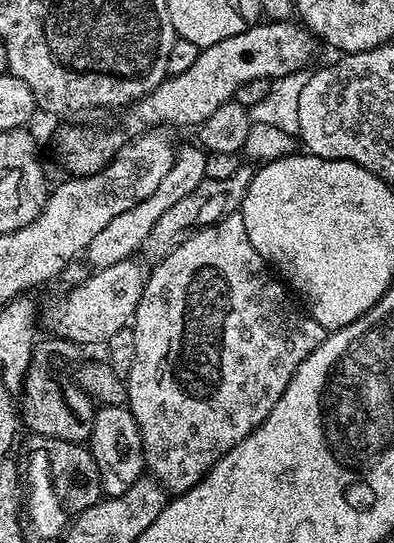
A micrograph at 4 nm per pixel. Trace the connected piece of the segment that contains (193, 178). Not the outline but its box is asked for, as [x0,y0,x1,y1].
[86,146,206,270]

